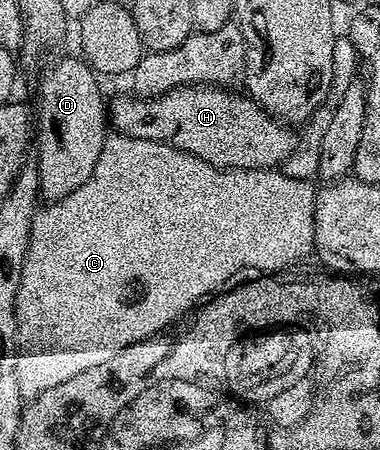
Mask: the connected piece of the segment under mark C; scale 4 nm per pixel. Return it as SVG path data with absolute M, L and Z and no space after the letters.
M124 134L109 137L108 143L102 148L102 160L98 160L98 168L94 168L94 176L90 176L90 180L86 180L86 184L82 184L78 192L66 196L60 202L45 205L36 212L28 263L24 269L22 288L16 301L18 388L24 399L31 400L42 396L50 392L50 388L58 388L58 384L66 384L66 380L74 380L74 376L82 376L82 372L90 372L90 368L106 364L106 360L118 356L120 352L134 344L157 337L161 332L167 331L164 329L171 322L178 321L188 309L191 311L197 304L203 303L209 296L227 287L229 285L227 282L235 274L240 274L243 270L284 272L287 271L284 270L287 266L302 261L307 254L311 255L316 248L317 187L312 187L310 183L303 182L300 178L291 178L288 174L280 173L284 172L276 168L220 170L217 166L211 166L198 160L194 155L187 154L184 150L175 150L166 144L127 138Z

